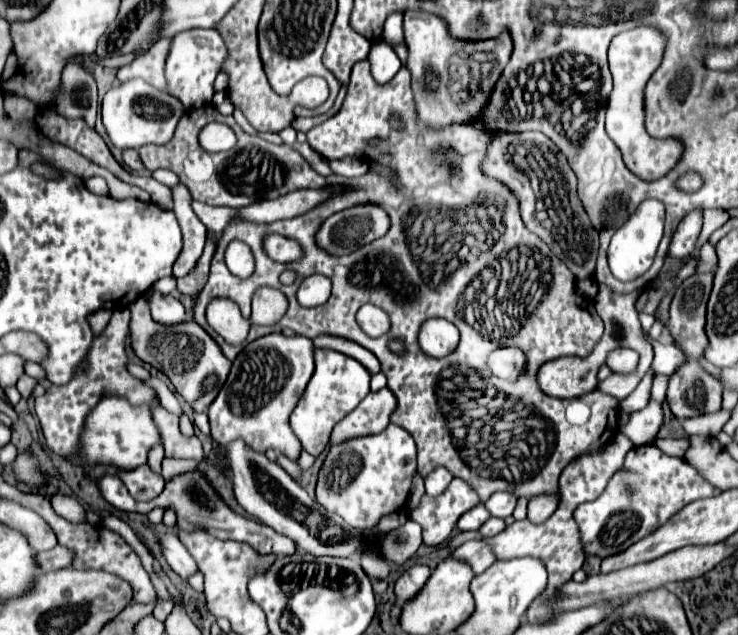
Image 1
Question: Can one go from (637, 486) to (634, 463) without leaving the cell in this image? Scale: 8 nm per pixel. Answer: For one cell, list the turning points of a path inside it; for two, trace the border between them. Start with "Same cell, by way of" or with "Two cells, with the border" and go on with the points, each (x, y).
Same cell, by way of (642, 475)

